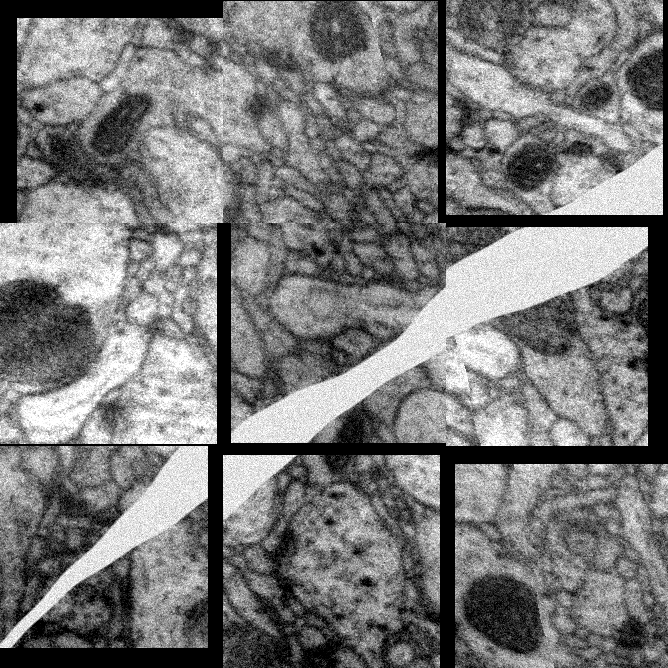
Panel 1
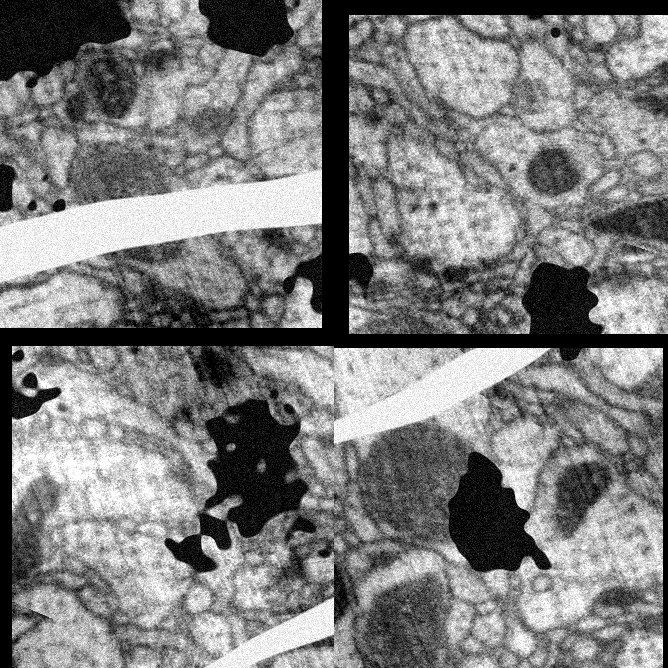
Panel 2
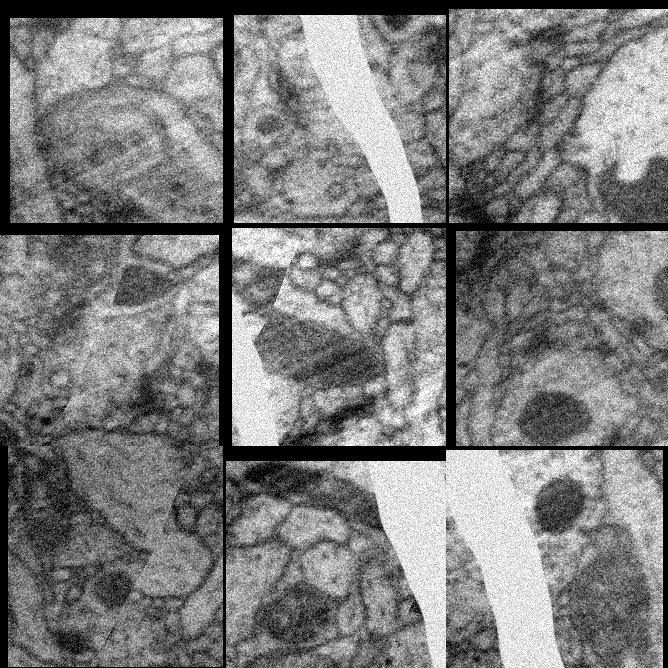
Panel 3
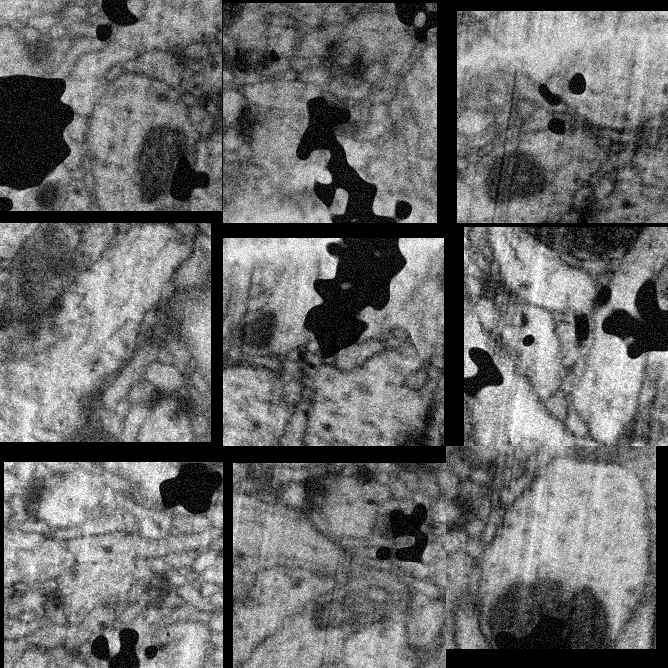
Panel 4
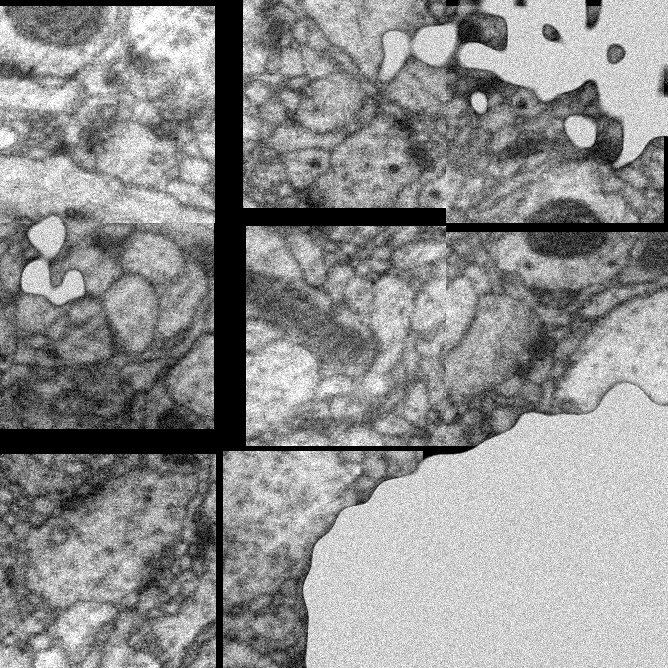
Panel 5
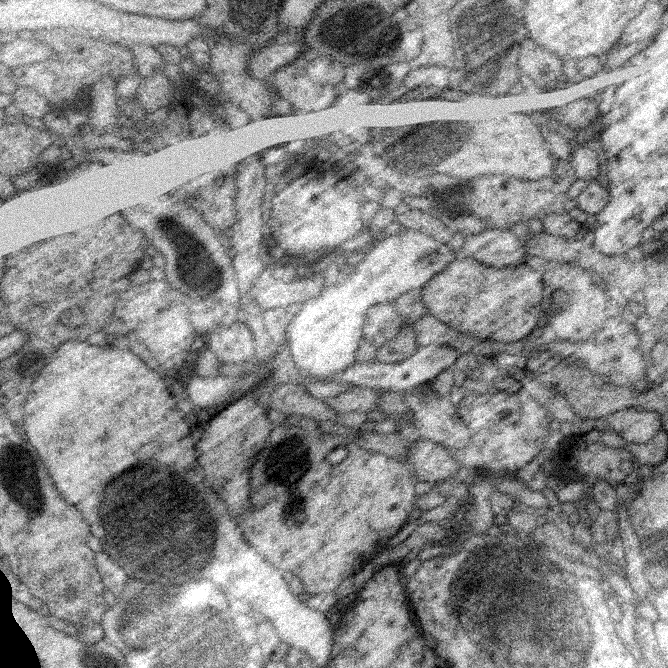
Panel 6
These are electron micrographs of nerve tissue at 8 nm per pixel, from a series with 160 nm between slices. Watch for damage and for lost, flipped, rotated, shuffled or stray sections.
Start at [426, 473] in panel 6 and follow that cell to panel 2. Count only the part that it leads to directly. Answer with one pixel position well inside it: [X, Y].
[387, 212]

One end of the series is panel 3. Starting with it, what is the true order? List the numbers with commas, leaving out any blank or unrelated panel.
3, 5, 4, 1, 2, 6

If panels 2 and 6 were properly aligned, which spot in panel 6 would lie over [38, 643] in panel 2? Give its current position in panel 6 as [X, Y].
[40, 416]

